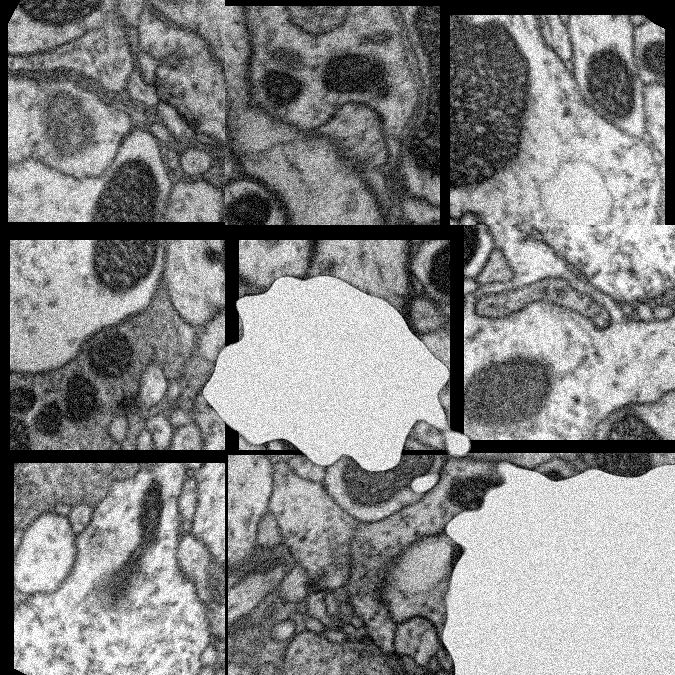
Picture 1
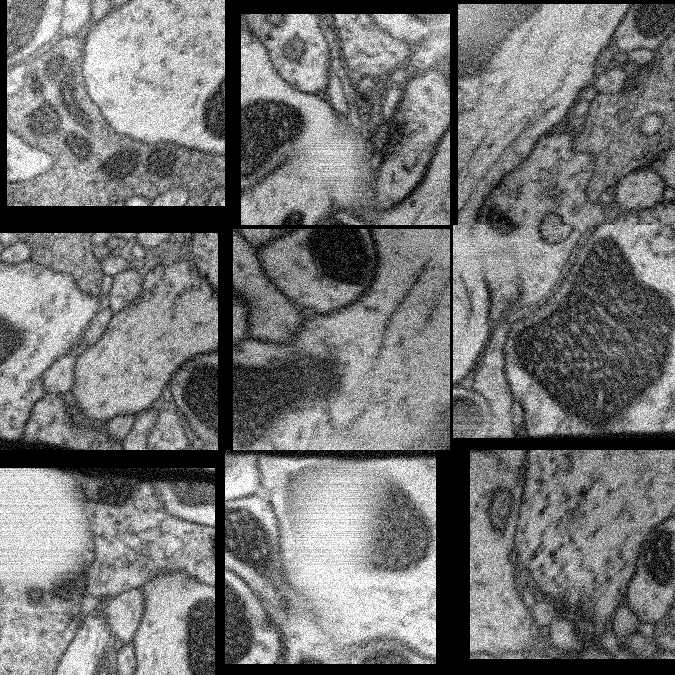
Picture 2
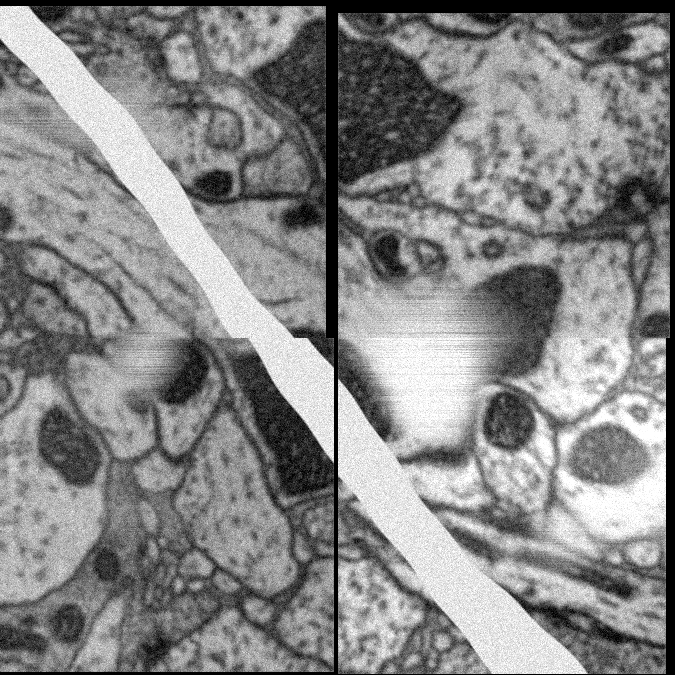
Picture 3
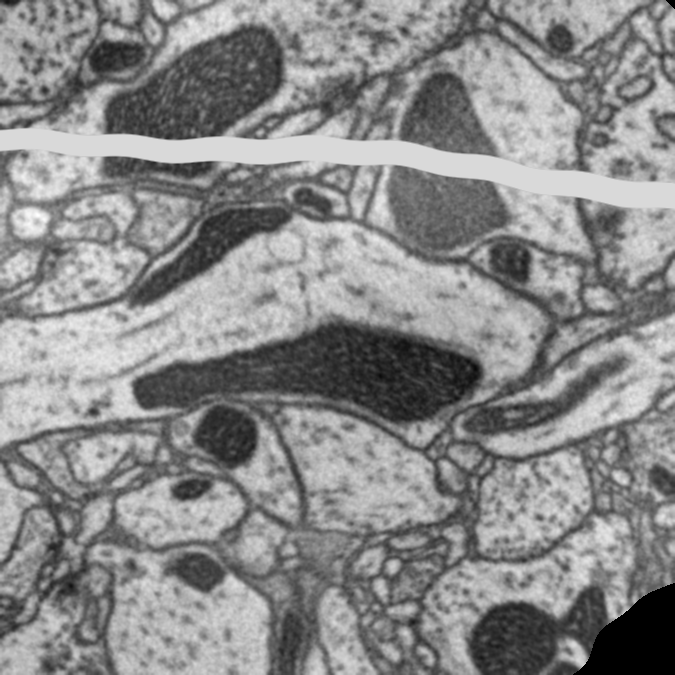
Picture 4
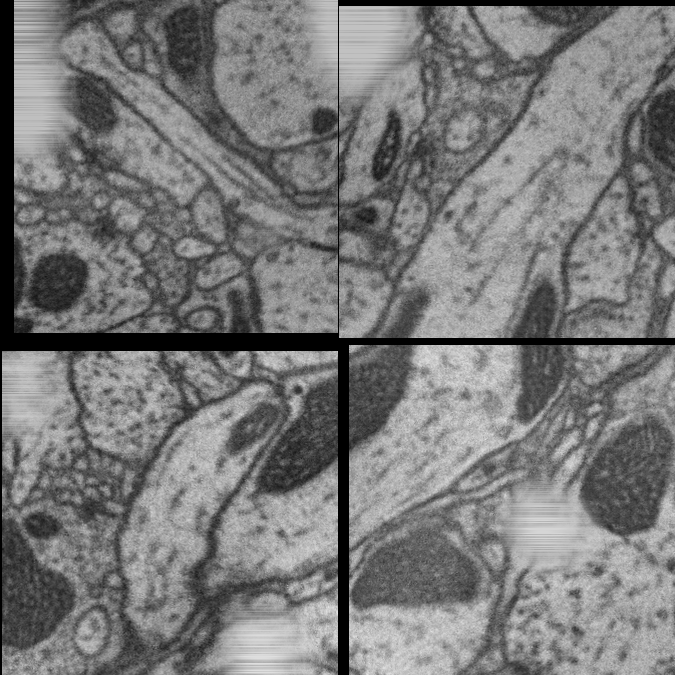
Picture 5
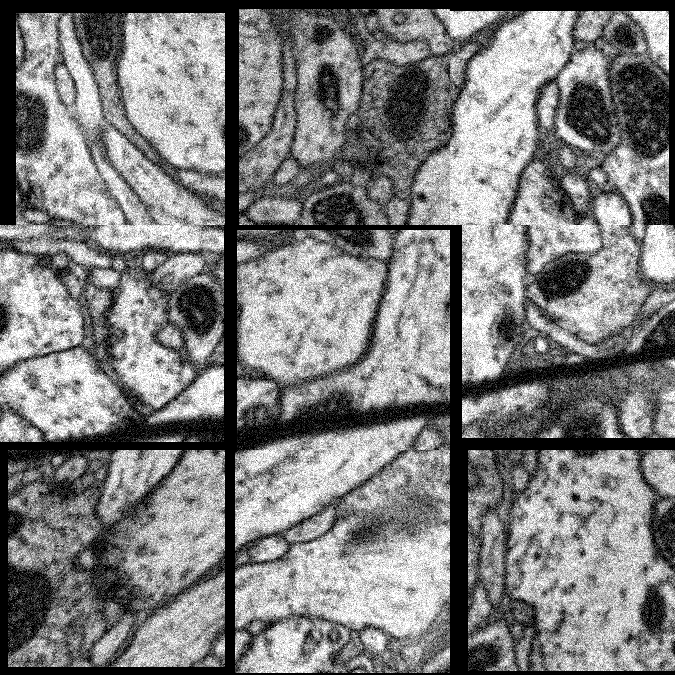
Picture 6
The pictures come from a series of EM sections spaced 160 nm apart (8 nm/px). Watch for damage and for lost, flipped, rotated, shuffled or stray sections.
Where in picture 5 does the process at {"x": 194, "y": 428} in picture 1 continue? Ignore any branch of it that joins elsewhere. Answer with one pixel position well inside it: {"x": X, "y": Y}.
{"x": 207, "y": 209}

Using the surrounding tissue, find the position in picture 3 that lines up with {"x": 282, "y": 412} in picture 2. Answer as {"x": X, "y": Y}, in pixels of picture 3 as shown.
{"x": 349, "y": 381}

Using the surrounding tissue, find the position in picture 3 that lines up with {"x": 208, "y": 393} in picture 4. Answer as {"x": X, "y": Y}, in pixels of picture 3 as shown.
{"x": 190, "y": 340}

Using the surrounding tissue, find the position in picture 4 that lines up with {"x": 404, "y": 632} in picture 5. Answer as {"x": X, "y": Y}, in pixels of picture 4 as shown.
{"x": 515, "y": 130}

